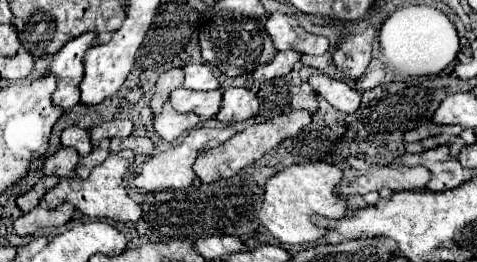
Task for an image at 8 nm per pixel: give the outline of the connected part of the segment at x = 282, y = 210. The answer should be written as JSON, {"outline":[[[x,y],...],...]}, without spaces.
{"outline":[[[317,162],[317,164],[299,164],[289,166],[269,178],[265,186],[265,202],[261,206],[259,218],[261,224],[279,240],[285,244],[307,244],[317,242],[325,236],[325,228],[311,222],[311,216],[325,216],[339,220],[347,214],[349,204],[345,198],[337,194],[337,182],[341,182],[343,172],[337,166]]]}

